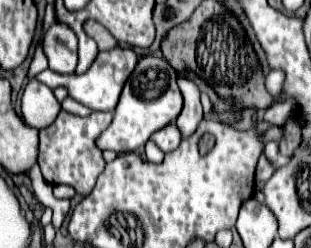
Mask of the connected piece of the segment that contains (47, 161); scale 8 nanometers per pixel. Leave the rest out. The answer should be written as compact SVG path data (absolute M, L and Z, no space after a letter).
M60 110L58 118L52 126L40 130L40 156L38 164L42 168L42 176L48 184L68 184L78 190L78 194L88 194L98 174L104 170L104 158L102 150L96 146L98 136L110 126L112 114L108 112L92 112L88 118L74 116L66 110Z

